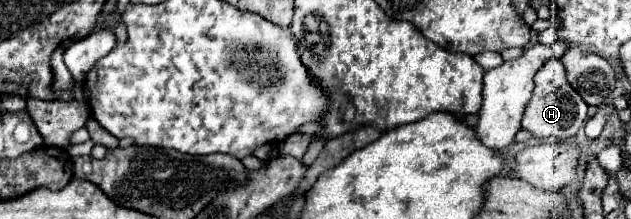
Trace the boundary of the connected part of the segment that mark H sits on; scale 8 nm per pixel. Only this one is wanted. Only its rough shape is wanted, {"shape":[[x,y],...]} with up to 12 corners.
{"shape":[[560,58],[534,76],[522,128],[558,142],[586,122],[588,104]]}

